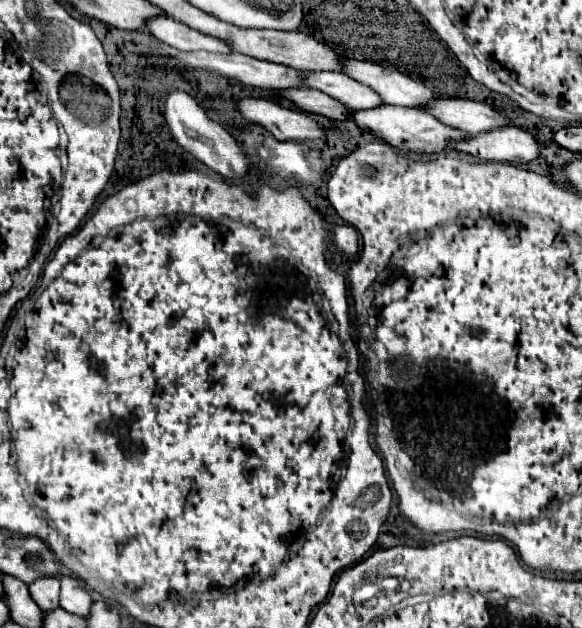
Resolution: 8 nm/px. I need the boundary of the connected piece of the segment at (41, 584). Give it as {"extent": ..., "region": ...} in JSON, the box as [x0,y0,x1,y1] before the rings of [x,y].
{"extent":[28,576,60,612],"region":[[[44,576],[44,578],[36,580],[36,582],[32,582],[28,588],[30,588],[30,594],[32,594],[34,602],[36,602],[42,610],[50,612],[50,610],[54,610],[54,608],[60,606],[60,604],[58,604],[60,580],[56,580],[54,576]]]}

